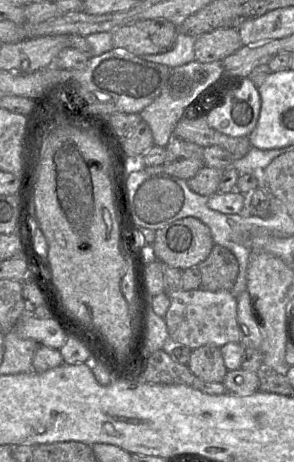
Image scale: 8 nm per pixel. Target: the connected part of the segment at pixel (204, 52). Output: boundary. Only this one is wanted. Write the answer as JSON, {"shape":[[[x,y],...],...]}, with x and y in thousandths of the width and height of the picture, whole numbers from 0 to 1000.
{"shape":[[[738,61],[667,82],[663,132],[714,136],[755,130],[827,100],[806,61]]]}

